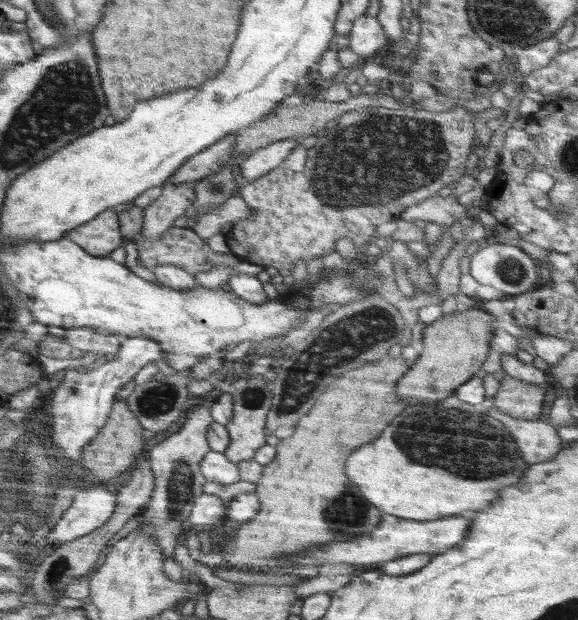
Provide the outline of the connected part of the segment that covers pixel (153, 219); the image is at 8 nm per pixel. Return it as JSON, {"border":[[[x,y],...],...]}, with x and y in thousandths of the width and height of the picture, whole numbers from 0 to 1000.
{"border":[[[287,292],[279,302],[280,313],[247,337],[246,373],[237,387],[280,381],[299,366],[301,355],[320,347],[322,337],[336,329],[336,295],[298,297]]]}

